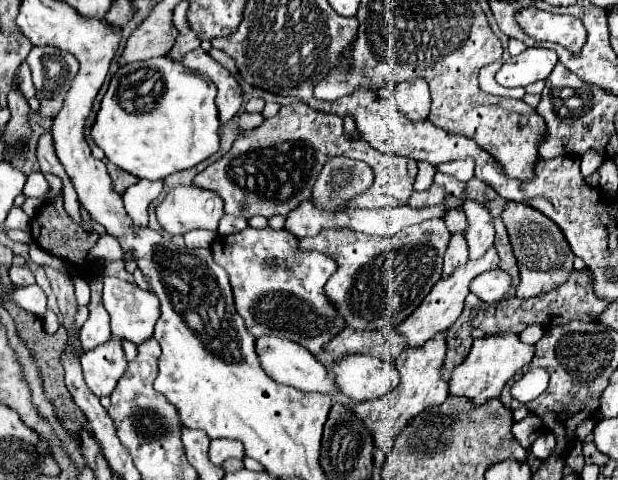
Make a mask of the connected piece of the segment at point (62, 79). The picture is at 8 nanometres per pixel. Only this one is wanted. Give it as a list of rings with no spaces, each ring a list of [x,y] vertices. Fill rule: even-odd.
[[[33,47],[27,55],[27,63],[37,87],[37,99],[41,101],[39,113],[53,119],[63,105],[63,97],[79,69],[79,63],[73,53],[55,47]]]

